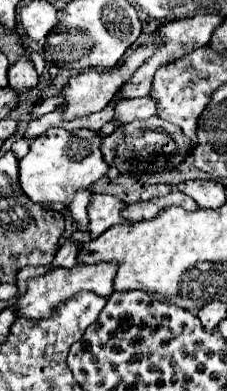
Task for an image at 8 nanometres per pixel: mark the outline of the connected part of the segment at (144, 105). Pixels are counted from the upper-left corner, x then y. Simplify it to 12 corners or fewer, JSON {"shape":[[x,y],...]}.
{"shape":[[152,97],[122,99],[114,107],[114,123],[150,119],[156,113]]}

